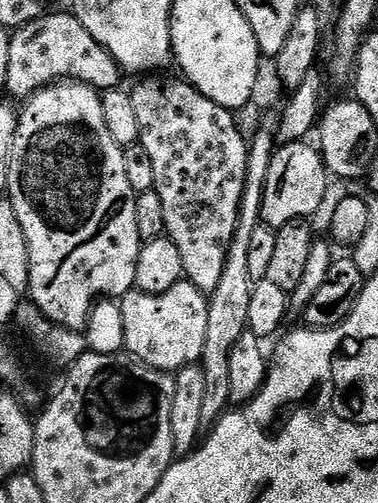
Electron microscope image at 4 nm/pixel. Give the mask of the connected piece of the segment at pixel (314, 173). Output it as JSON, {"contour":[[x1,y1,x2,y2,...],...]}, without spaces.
{"contour":[[311,142,285,143,272,152,270,173,266,173,266,185,262,197,260,217,263,226,279,229,286,221,308,219,324,203,328,195,330,176,324,159]]}

